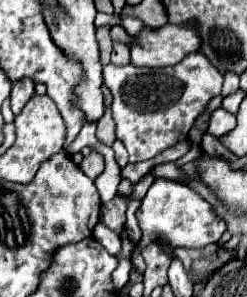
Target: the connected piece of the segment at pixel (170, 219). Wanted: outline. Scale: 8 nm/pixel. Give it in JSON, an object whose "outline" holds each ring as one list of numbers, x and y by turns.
{"outline":[[156,178,142,204,136,212,140,230,142,230,142,244,152,244,156,238,162,238,168,246,182,246,182,248,204,248,212,242,218,242,226,230,222,218,216,216,214,208,196,194,190,186,166,178]]}

